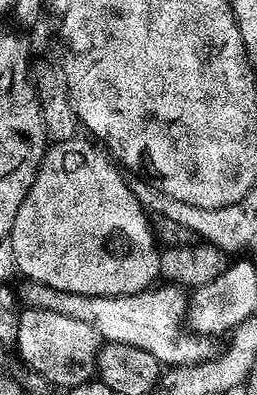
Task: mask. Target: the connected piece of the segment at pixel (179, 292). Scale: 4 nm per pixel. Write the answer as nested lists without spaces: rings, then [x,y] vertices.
[[[25,279],[22,282],[22,287],[20,291],[19,287],[19,299],[25,307],[34,307],[35,309],[51,309],[53,313],[63,313],[63,317],[71,317],[74,321],[83,321],[87,325],[91,325],[91,329],[95,329],[95,333],[102,340],[109,343],[123,343],[125,345],[135,345],[135,349],[143,349],[147,353],[151,353],[156,357],[157,362],[162,365],[176,365],[182,362],[183,357],[181,357],[181,327],[183,331],[183,320],[187,315],[187,295],[182,288],[175,287],[172,285],[157,285],[152,289],[147,291],[140,291],[134,295],[84,295],[83,293],[69,293],[64,289],[53,289],[51,285],[45,285],[34,279]]]

